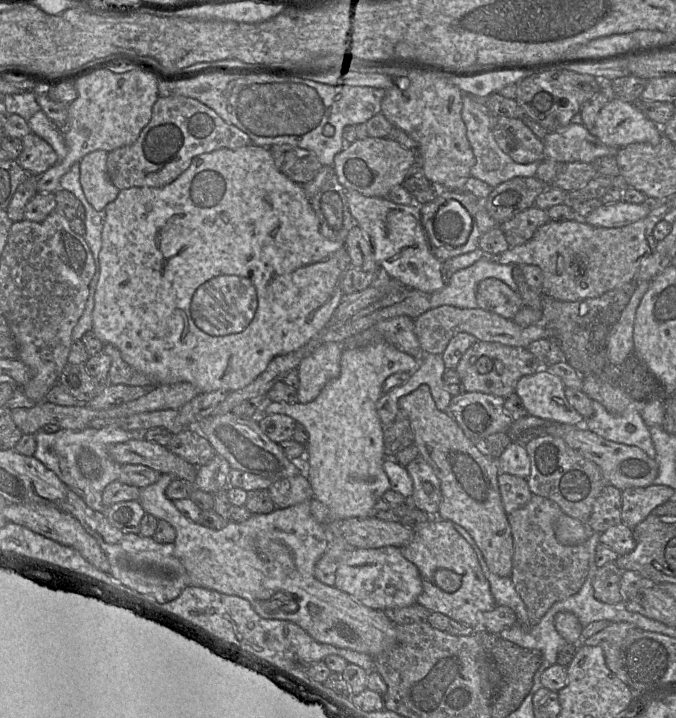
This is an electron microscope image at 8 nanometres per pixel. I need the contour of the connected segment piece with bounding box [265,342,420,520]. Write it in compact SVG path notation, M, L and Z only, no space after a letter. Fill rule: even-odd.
M386 342L343 349L339 376L329 381L316 399L306 404L272 402L266 407L267 415L287 415L307 429L309 439L302 474L311 485L313 498L328 507L330 520L374 516L375 503L390 490L390 481L383 469L384 426L376 403L384 394L382 387L389 376L412 373L419 362Z

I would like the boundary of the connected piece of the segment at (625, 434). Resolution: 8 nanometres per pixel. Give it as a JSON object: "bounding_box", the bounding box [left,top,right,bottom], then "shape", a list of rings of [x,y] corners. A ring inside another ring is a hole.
{"bounding_box":[584,400,656,459],"shape":[[[593,400],[593,415],[585,419],[584,426],[606,440],[636,446],[650,458],[655,459],[656,451],[645,424],[640,406],[632,405],[619,415],[609,413],[599,402]]]}

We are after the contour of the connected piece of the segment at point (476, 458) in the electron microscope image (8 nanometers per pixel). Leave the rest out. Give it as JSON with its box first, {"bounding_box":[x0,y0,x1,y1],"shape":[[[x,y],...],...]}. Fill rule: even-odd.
{"bounding_box":[398,385,513,577],"shape":[[[421,385],[412,393],[401,397],[398,405],[399,417],[405,417],[410,422],[414,433],[414,445],[440,481],[442,499],[436,516],[462,526],[470,534],[482,551],[491,572],[500,577],[511,577],[513,538],[498,486],[498,475],[501,472],[496,460],[485,456],[478,450],[448,411],[440,411],[436,407],[428,385]]]}

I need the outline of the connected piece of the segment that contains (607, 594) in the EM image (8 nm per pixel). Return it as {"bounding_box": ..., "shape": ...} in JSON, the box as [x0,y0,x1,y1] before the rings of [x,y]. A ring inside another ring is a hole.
{"bounding_box":[592,562,623,604],"shape":[[[608,562],[598,567],[592,581],[594,597],[606,604],[616,604],[622,601],[620,581],[623,571],[615,562]]]}

